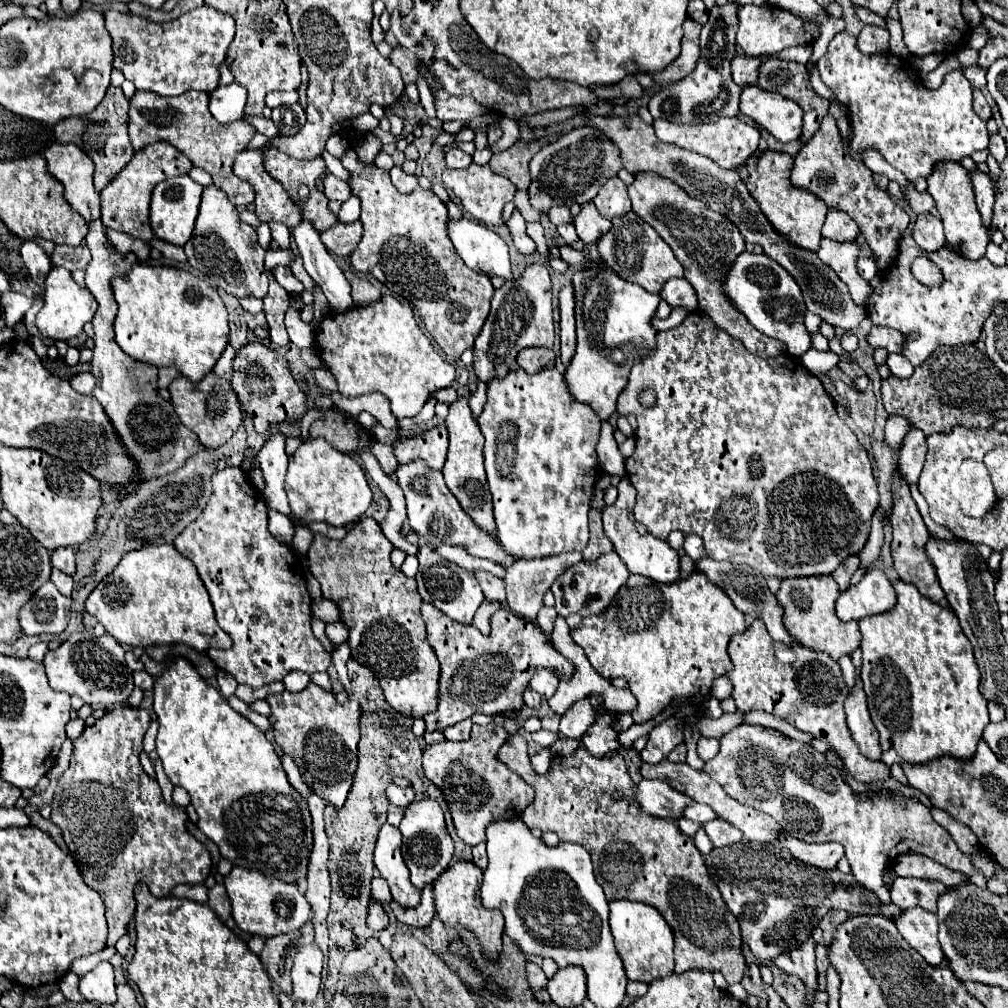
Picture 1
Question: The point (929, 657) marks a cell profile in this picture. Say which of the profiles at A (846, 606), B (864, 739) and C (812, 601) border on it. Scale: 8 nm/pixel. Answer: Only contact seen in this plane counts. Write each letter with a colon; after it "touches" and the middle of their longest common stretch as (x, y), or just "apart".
A: touches (885, 611)
B: touches (869, 713)
C: touches (860, 633)

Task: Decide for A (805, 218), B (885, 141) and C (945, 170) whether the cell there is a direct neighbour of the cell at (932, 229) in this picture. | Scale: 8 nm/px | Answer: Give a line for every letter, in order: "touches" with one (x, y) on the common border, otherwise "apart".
A: apart
B: apart
C: touches (942, 226)

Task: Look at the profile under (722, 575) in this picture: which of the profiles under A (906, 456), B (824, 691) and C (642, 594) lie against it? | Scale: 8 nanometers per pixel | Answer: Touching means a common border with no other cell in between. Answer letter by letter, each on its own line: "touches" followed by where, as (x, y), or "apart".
A: apart
B: touches (771, 637)
C: touches (720, 589)

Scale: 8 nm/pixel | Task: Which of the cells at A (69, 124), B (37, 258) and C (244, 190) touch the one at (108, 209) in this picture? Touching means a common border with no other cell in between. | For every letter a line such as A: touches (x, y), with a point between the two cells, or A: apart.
A: touches (119, 171)
B: apart
C: touches (170, 145)

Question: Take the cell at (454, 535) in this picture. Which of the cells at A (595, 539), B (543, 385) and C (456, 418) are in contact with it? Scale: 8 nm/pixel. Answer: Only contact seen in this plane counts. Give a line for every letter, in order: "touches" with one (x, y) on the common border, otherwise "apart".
A: apart
B: touches (504, 550)
C: touches (463, 509)

